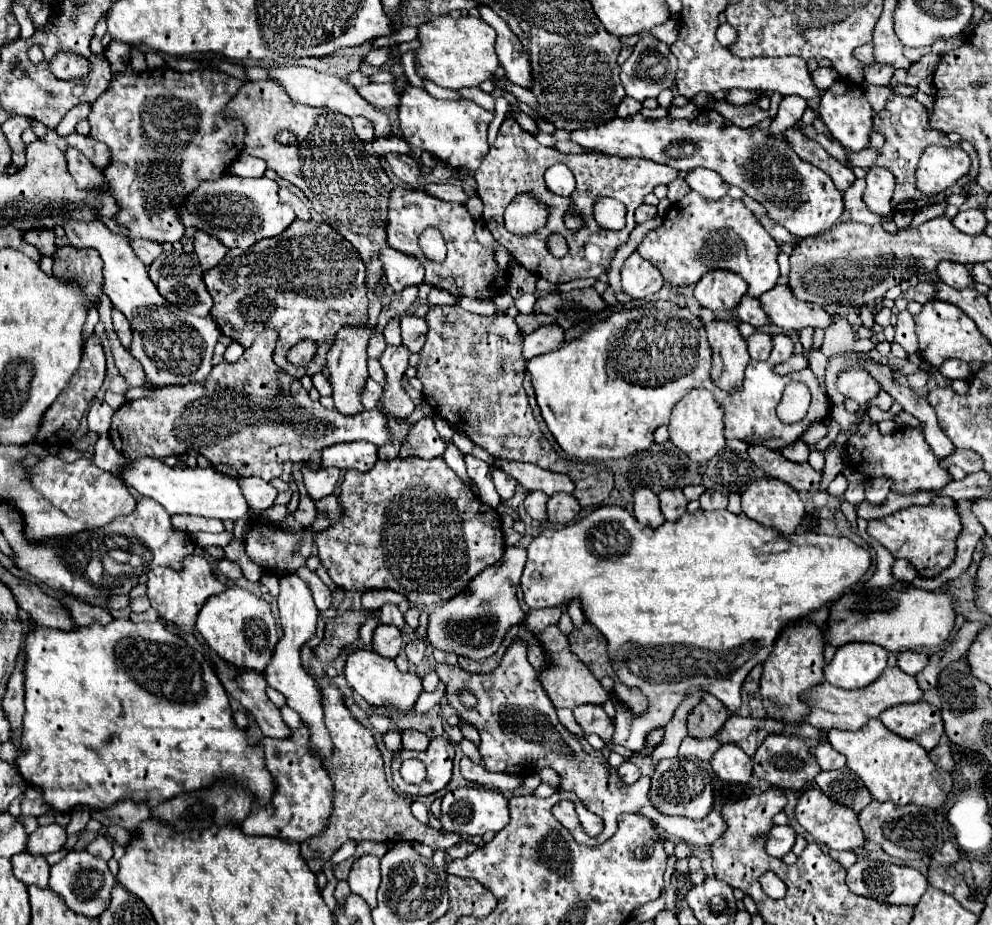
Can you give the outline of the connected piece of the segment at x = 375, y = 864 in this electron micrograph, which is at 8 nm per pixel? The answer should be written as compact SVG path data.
M361 856L355 860L349 872L349 886L351 892L367 900L371 908L377 906L377 888L381 884L379 872L379 858L377 856Z

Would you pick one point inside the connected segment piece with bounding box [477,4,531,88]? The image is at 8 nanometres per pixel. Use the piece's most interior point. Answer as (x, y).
(513, 58)

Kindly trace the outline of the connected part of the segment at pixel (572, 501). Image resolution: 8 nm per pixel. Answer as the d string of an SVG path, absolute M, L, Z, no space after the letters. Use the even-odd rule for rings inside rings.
M557 492L547 502L547 520L555 524L567 524L581 512L581 506L573 494Z

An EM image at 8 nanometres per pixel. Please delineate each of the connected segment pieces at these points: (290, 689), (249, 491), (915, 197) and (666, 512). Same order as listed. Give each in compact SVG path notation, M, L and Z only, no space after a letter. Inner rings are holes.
M287 576L281 578L281 592L277 596L279 612L281 612L281 624L283 624L283 638L279 640L275 654L271 662L265 668L265 680L271 688L279 690L287 698L287 706L299 712L301 720L311 732L311 742L319 748L319 752L327 758L331 756L331 740L327 736L327 728L323 724L323 708L321 708L321 692L315 686L315 680L309 676L309 672L301 664L299 648L315 634L317 624L317 606L311 596L311 588L307 582L303 582L299 576Z
M246 477L238 479L238 484L249 506L262 510L274 504L278 490L259 477Z
M901 95L892 96L887 102L885 109L889 111L893 118L883 118L881 120L881 112L875 112L875 118L873 118L873 128L875 132L883 134L885 136L885 144L883 148L879 150L879 156L875 160L877 166L883 166L887 170L893 172L895 180L897 180L897 186L895 186L895 196L891 200L891 206L895 212L907 212L907 210L921 210L933 202L943 202L945 196L949 194L961 194L965 192L965 186L959 184L955 186L955 190L949 190L945 194L939 194L939 196L925 196L921 194L917 188L915 188L915 168L917 168L917 162L919 162L919 156L921 152L925 150L927 144L943 144L943 146L953 146L949 142L949 138L943 134L943 132L935 132L929 128L927 124L927 112L925 108L915 100L915 98L906 98Z
M665 490L659 494L659 500L661 500L661 512L669 522L679 520L689 502L681 490Z

